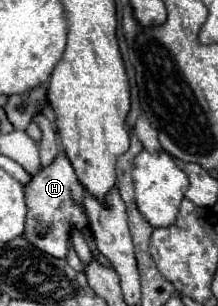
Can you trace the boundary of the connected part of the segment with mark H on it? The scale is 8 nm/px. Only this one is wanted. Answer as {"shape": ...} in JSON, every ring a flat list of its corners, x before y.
{"shape":[[64,153,56,157,56,161,48,167,44,167,32,181,26,185,26,231,24,237,30,239,34,247,40,251,46,251,48,255,54,255,58,259,64,259,68,253,68,239,70,239,70,227,82,229,88,219,80,207,80,201,84,195,82,185,78,183,78,177,66,159]]}

